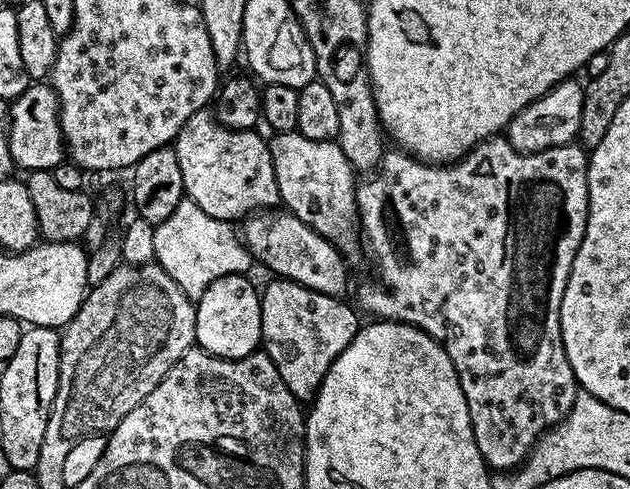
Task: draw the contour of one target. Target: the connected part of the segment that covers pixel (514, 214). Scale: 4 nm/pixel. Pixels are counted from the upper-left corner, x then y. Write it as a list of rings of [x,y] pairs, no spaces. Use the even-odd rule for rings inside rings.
[[[496,135],[489,138],[488,141],[482,141],[480,145],[470,149],[458,161],[446,164],[436,165],[420,161],[418,157],[411,156],[410,153],[402,151],[384,152],[382,161],[377,166],[377,172],[367,182],[360,184],[355,190],[355,198],[359,204],[359,228],[362,236],[367,236],[367,245],[371,248],[371,253],[375,256],[375,265],[379,268],[379,277],[383,281],[379,281],[376,285],[363,285],[359,289],[359,305],[358,308],[364,314],[368,313],[368,318],[378,319],[380,321],[400,321],[406,325],[417,327],[438,343],[441,348],[449,355],[449,359],[453,359],[453,367],[459,376],[461,383],[461,391],[465,391],[465,399],[469,403],[469,419],[473,423],[473,435],[477,439],[477,451],[481,451],[481,455],[485,459],[485,463],[492,470],[495,471],[510,471],[519,468],[520,465],[526,461],[531,454],[531,449],[539,442],[539,438],[547,432],[548,429],[558,425],[559,422],[564,421],[569,415],[569,411],[573,407],[577,396],[577,382],[573,375],[573,367],[569,367],[569,359],[563,350],[563,340],[561,339],[561,299],[565,295],[565,283],[569,279],[569,271],[573,267],[573,259],[577,255],[577,247],[581,247],[581,239],[585,235],[585,227],[587,226],[587,159],[589,156],[588,150],[582,144],[572,143],[569,145],[558,145],[557,147],[549,147],[545,151],[537,151],[536,153],[518,153],[513,146],[511,146],[506,139],[506,136]]]

